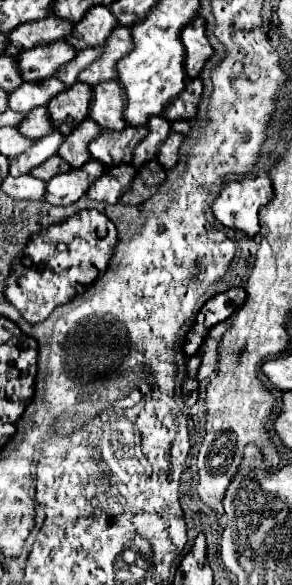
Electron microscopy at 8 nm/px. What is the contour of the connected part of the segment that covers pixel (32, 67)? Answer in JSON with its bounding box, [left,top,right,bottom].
[18,40,76,82]

